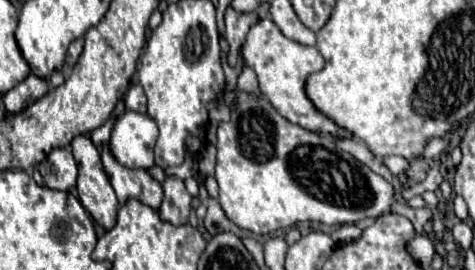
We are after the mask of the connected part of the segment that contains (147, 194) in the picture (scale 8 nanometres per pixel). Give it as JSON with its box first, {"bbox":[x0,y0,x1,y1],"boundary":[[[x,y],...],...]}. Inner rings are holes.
{"bbox":[102,147,162,211],"boundary":[[[106,147],[102,149],[102,163],[120,205],[124,205],[128,199],[136,199],[158,211],[162,203],[162,185],[158,181],[150,179],[144,169],[126,169],[108,153]]]}

